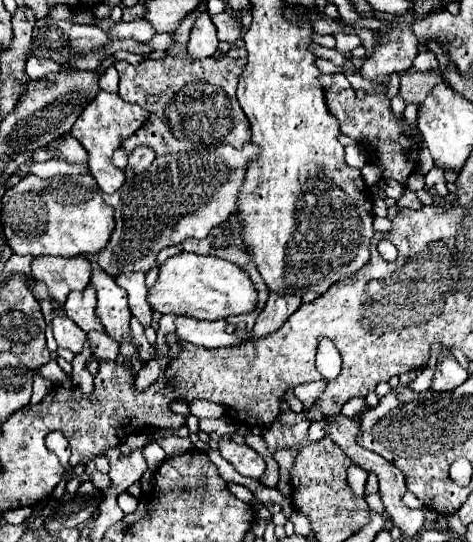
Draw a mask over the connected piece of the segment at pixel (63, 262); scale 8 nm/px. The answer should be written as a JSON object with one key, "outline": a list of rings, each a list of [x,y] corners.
{"outline":[[[35,257],[31,263],[35,279],[43,281],[51,297],[63,305],[71,291],[83,291],[91,281],[91,263],[85,257]]]}

